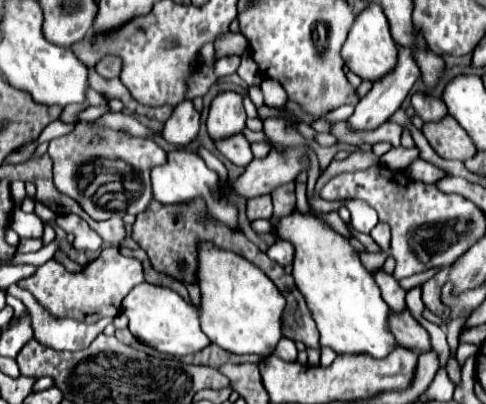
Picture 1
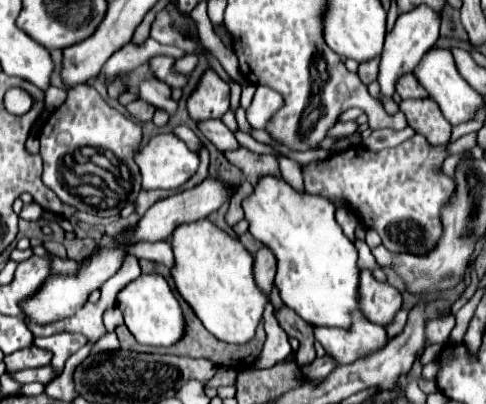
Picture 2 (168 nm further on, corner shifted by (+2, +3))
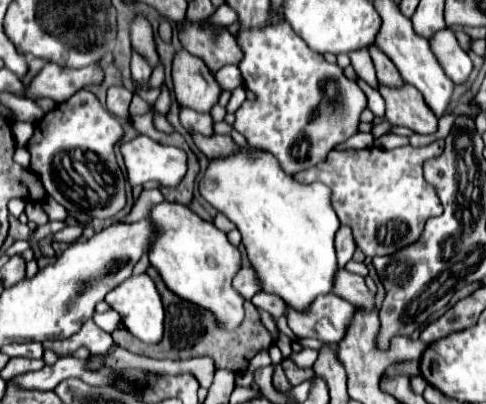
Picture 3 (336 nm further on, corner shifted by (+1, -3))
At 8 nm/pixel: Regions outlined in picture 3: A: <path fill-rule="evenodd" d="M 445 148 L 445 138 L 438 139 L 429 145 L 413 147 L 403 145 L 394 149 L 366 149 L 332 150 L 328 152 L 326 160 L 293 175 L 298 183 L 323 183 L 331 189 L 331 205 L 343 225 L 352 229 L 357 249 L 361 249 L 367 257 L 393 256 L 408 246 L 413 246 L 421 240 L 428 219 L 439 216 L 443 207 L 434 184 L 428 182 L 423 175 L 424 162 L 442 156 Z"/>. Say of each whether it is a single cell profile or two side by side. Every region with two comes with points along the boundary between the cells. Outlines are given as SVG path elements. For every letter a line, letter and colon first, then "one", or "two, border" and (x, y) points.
A: one

